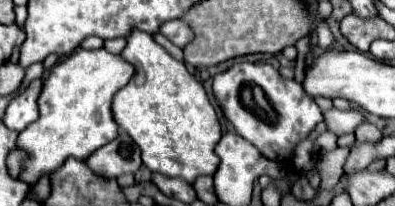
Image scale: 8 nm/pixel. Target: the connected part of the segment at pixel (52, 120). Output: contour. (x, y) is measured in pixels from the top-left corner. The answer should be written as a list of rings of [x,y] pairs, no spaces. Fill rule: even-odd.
[[[105,47],[95,51],[77,49],[65,61],[59,61],[43,81],[43,91],[37,101],[39,119],[19,133],[19,149],[29,153],[29,161],[19,179],[33,185],[41,175],[57,171],[67,157],[87,159],[97,147],[113,141],[119,129],[111,111],[113,95],[123,89],[133,75],[135,67]]]

